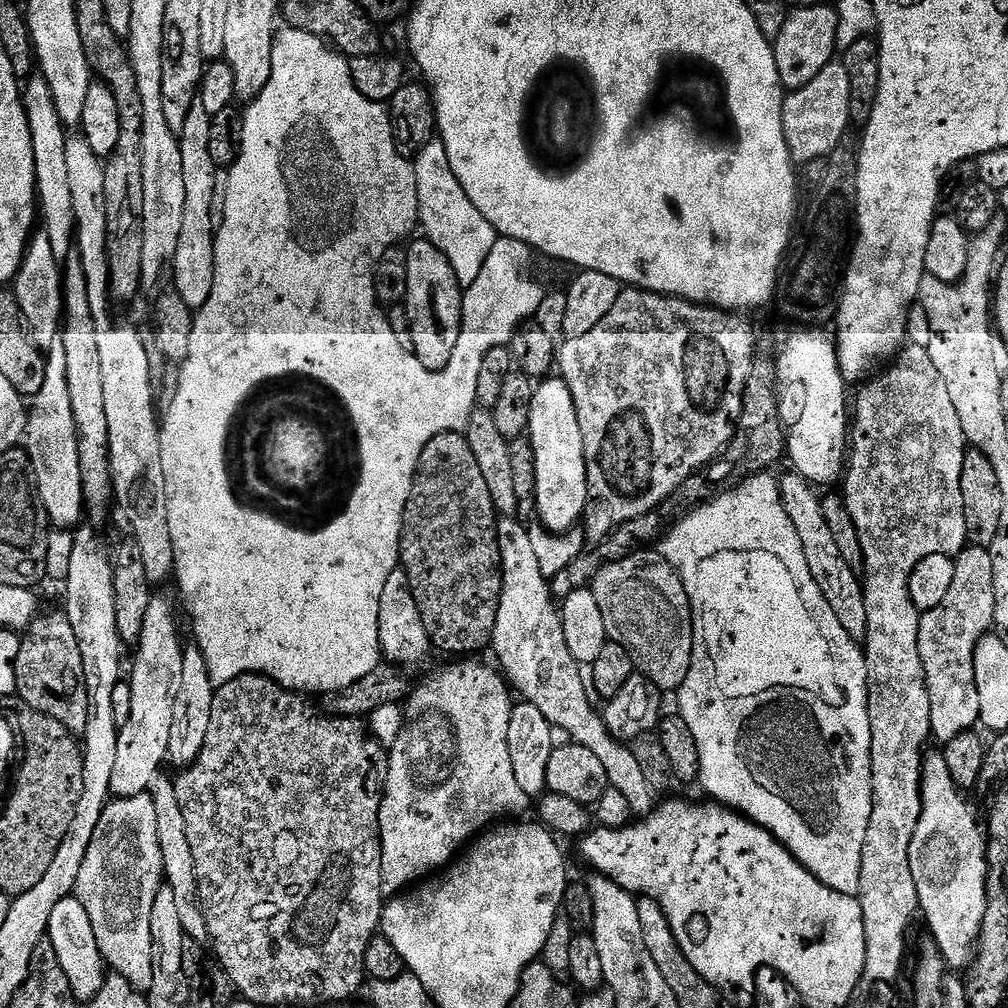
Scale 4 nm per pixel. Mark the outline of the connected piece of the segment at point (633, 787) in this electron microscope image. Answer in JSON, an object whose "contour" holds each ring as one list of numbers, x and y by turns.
{"contour":[[504,518,496,526,502,566,502,594,490,645,491,651,496,651,495,663,509,685,517,693,520,691,527,703,538,706,553,728,566,730,571,743,586,746,586,750,591,750,598,757,598,762,602,762,606,770,610,787,626,798,632,813,643,818,654,807,648,776,639,758,628,749,631,747,612,737,604,724,603,715,592,705,593,697,585,673,584,676,580,673,583,672,581,665,576,663,566,646,566,634,562,634,560,610,553,597,549,577,544,576,538,566,528,528,519,522,516,518]]}

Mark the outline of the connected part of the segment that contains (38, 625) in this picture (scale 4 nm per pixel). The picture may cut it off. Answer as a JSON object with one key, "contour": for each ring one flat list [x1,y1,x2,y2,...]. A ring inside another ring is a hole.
{"contour":[[63,611,37,615,23,633,16,659,15,695,21,696,31,711,46,714,54,718,54,722,62,722,73,736,83,737,90,698,86,690,86,674,82,670,82,650,78,650,74,626,70,626]]}

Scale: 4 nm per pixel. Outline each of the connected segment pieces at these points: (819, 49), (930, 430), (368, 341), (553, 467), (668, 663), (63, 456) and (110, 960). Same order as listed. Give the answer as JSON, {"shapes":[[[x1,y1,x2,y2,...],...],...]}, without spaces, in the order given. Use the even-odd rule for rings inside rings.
{"shapes":[[[808,4,805,8,789,11,786,26,772,44,772,53,778,66,780,85,785,90,801,88,806,82,814,82,826,65,833,63,837,55,836,35,838,34,838,14,829,4]],[[909,343,877,375,869,379,859,389,854,400,854,419,850,424,850,455,846,460,846,475,842,480,844,504,850,510,850,518,854,518,854,526,858,530,858,538,864,555,864,601,866,602,866,638,863,640,864,661,868,671,868,713,870,714,870,742,872,743,872,809,870,810,870,830,866,830,866,842,862,842,862,874,860,875,860,891,858,899,862,906,862,922,866,926,866,966,862,970,860,987,854,997,855,1003,864,1004,869,1000,872,1004,888,1004,892,1000,892,987,900,980,900,967,904,964,904,951,908,948,908,927,912,919,918,916,920,903,918,889,914,886,914,874,910,874,910,838,914,838,914,830,918,827,918,818,922,814,922,770,924,757,929,747,928,740,932,736,930,714,924,714,924,696,927,694,926,678,922,670,922,658,918,654,918,630,922,613,914,606,910,598,910,574,922,558,930,558,930,554,946,554,953,558,960,555,968,544,966,530,966,514,962,506,962,466,966,441,962,434,962,422,958,422,958,410,954,410,954,402,950,402,950,394,946,390,946,382,942,382,942,374,934,367,934,362,926,348]],[[281,27,276,33,276,45,272,51,272,69,270,70,270,82,266,82,266,90,258,94,256,100,243,109,244,125,242,126,242,146,240,153,231,168,227,169,230,182,227,183,226,195,226,218,222,222,222,230,216,232,216,245,214,246,214,290,210,290,210,298,206,298,206,306,202,306,195,313,193,333,190,334,190,352,184,363,179,365,180,377,176,380,176,393,168,404,168,413,163,413,160,425,160,445,162,446,162,474,166,478,166,510,170,518,170,542,174,542,174,584,180,587,180,596,184,599,184,608,188,611,188,620,192,623,192,632,196,635,195,647,202,650,202,658,206,662,206,670,210,682,219,686,230,682,239,676,246,674,258,674,269,676,274,682,278,682,284,688,301,694,327,694,337,692,346,686,354,686,370,670,381,667,382,653,380,650,380,635,378,634,378,614,382,602,382,590,386,586,386,578,390,578,392,571,400,564,400,531,404,525,404,511,406,502,410,498,412,483,416,481,416,467,422,458,422,450,426,450,426,442,443,432,464,432,468,426,468,419,477,407,476,395,478,394,478,374,482,374,482,362,486,362,486,354,495,348,503,348,511,345,512,336,521,325,531,321,536,315,538,306,542,306,546,295,543,288,534,277,528,273,528,267,532,264,533,249,526,242,518,242,517,239,497,237,493,250,486,258,481,273,478,274,474,286,470,286,464,294,464,317,462,318,462,330,458,334,458,346,454,346,454,358,450,358,448,365,440,372,431,372,418,362,415,352,406,350,398,343,398,337,388,321,388,312,382,307,376,298,376,287,372,281,372,274,376,271,376,264,386,254,386,250,401,243,403,236,411,237,412,231,417,231,420,223,420,211,418,210,418,186,416,175,412,169,413,161,403,156,396,149,396,139,392,133,392,117,389,109,383,103,372,101,359,93,358,87,351,77,349,61,335,47,329,46,319,36,302,31,301,28]],[[548,378,535,385,526,435,534,450,535,515,540,516,539,523,553,534,573,531,581,523,588,507,588,479,582,429,578,427,574,398,570,398,570,390,564,380]],[[637,550,631,552,626,558,612,560,603,565,590,587,594,598,598,598,602,618,606,621,606,634,609,641,627,650,635,659,636,672,645,676,650,682,654,682,654,686,658,686,661,693,675,693,682,686,692,661,694,650,692,607,680,573,670,567,659,551,648,551]],[[57,342,47,353,46,378,42,382,42,390,31,397,28,425,24,427,26,451,34,470,38,494,49,525,56,530,75,529,81,523,79,520,86,516,74,405,70,402,70,382,66,380,66,372,66,350,63,343]],[[151,795,109,799,98,822,98,830,94,830,94,838,90,838,86,862,82,862,82,870,78,870,74,896,86,908,86,913,90,914,90,926,94,926,94,938,98,938,98,950,105,965,143,993,147,993,154,982,150,914,154,910,154,898,164,883,162,846,158,846,158,814,154,814]]]}

